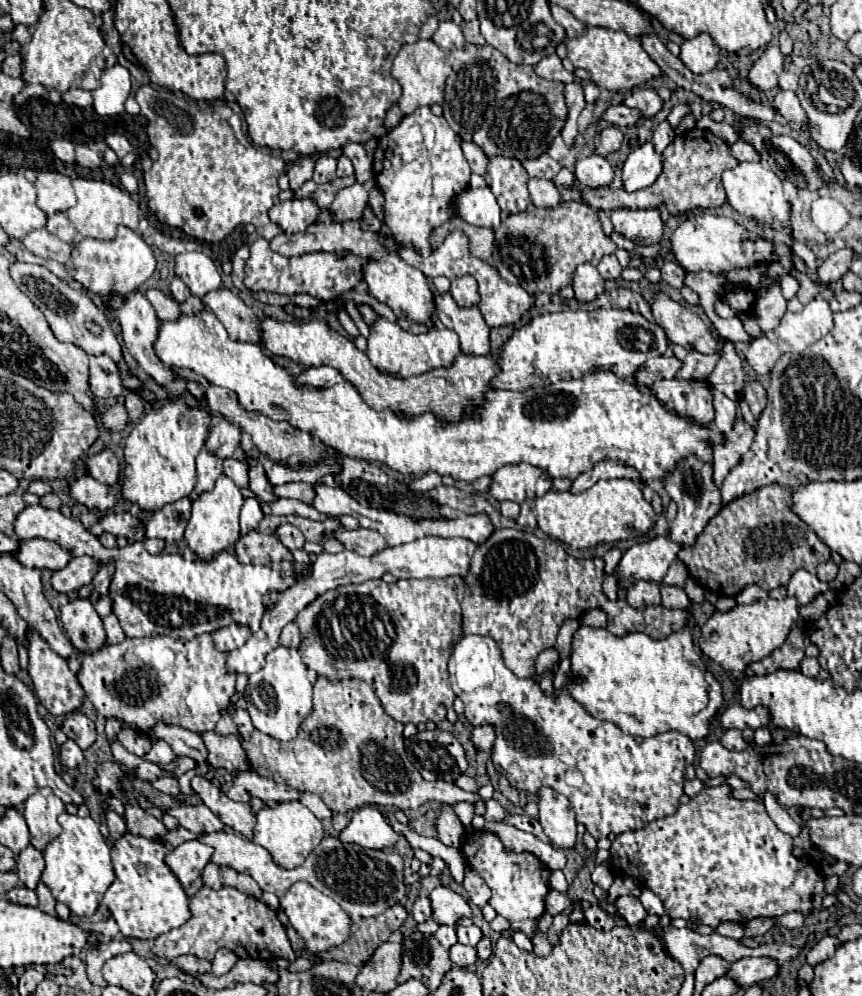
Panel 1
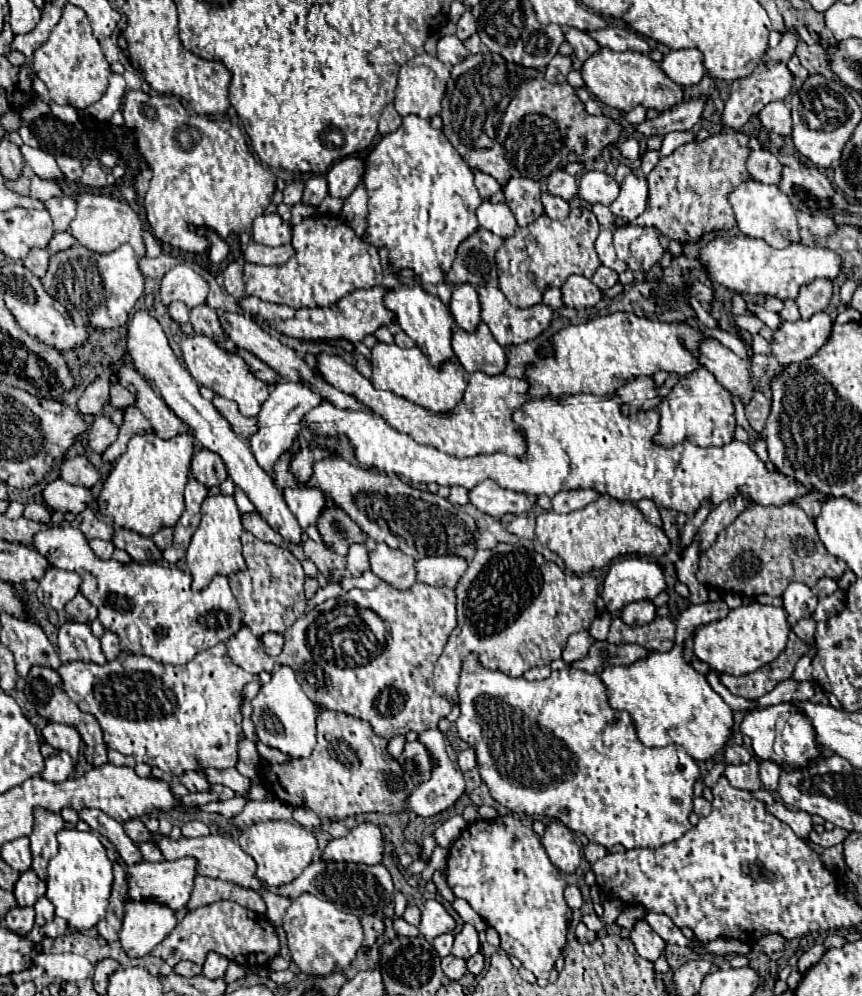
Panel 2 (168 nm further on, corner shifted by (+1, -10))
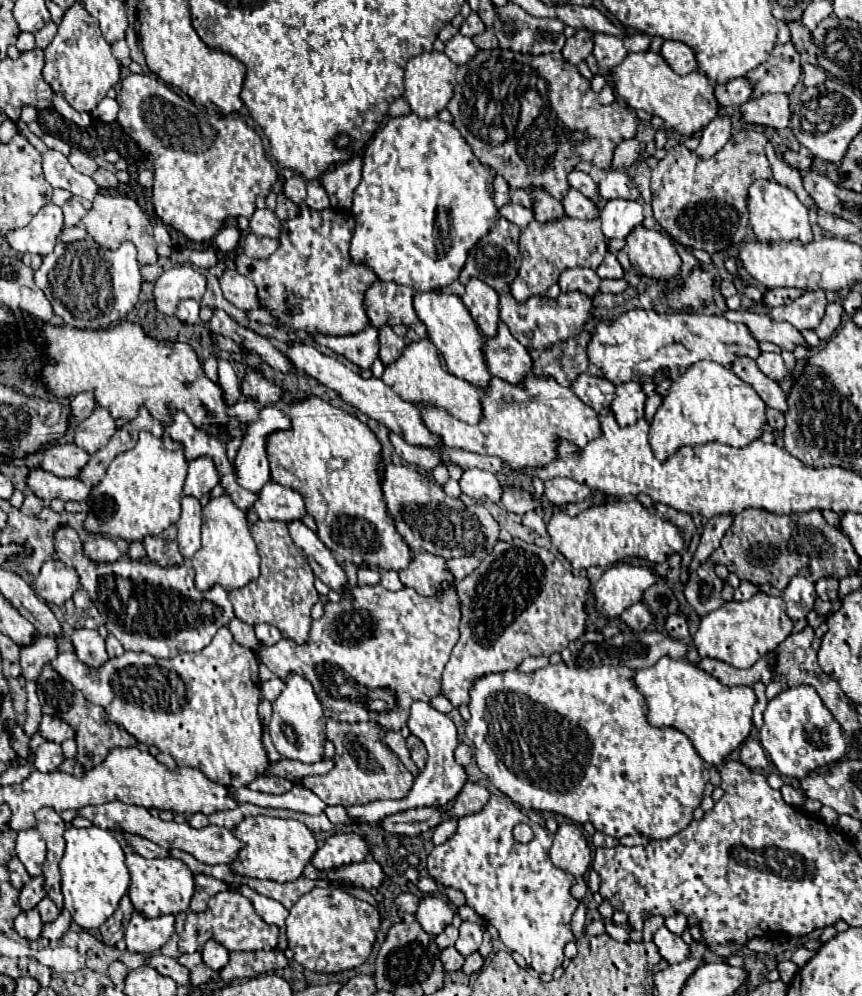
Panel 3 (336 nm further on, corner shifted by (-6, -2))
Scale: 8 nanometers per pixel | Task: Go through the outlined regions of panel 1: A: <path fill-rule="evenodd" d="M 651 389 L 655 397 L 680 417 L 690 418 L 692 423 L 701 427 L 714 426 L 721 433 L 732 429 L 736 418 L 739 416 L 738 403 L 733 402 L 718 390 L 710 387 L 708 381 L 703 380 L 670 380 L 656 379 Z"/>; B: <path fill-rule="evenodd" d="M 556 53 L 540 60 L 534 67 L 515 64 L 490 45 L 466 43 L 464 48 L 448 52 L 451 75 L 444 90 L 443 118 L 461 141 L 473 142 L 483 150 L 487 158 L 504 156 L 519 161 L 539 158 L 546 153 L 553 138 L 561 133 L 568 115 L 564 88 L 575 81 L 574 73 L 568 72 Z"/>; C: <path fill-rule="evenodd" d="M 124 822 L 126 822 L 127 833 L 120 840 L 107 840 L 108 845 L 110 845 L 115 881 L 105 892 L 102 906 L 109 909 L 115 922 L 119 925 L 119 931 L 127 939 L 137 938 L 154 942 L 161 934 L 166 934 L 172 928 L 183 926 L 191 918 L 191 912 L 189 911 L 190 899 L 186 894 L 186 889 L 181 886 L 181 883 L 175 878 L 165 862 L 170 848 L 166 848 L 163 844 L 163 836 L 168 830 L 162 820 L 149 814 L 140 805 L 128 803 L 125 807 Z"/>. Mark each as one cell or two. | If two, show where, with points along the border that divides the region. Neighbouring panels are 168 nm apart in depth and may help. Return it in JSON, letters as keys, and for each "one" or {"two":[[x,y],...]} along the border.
{"A":{"two":[[711,388],[710,392],[715,412],[713,425]]},"B":{"two":[[534,67],[534,71],[540,77],[562,81],[565,84]]},"C":{"two":[[127,832],[145,837],[162,841]]}}

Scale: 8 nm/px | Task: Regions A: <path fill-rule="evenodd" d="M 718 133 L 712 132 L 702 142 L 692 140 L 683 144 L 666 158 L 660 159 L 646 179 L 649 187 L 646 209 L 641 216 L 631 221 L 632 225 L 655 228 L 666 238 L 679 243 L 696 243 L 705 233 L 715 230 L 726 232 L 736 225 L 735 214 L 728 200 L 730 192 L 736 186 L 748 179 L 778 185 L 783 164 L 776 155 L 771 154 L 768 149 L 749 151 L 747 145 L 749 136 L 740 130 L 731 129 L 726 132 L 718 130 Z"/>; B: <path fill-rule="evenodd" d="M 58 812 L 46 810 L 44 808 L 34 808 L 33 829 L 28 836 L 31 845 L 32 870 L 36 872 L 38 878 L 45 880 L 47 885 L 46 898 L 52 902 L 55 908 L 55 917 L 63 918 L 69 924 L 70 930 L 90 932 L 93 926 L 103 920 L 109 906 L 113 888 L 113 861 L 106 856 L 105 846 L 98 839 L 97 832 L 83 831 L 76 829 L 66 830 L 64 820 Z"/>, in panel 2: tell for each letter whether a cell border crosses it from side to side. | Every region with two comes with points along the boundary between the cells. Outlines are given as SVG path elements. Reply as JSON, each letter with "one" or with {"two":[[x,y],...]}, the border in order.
{"A":{"two":[[749,151],[745,161],[745,168],[751,178]]},"B":{"two":[[64,828],[56,834],[58,849],[48,861],[45,879]]}}

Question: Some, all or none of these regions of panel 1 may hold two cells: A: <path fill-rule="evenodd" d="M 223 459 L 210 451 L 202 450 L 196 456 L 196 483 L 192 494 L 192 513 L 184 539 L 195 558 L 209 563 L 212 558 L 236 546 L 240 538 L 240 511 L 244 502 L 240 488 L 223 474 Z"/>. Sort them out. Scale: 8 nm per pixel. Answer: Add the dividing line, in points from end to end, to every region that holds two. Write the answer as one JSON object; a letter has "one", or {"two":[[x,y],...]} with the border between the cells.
{"A":{"two":[[222,472],[216,478],[210,490],[203,491],[191,498]]}}

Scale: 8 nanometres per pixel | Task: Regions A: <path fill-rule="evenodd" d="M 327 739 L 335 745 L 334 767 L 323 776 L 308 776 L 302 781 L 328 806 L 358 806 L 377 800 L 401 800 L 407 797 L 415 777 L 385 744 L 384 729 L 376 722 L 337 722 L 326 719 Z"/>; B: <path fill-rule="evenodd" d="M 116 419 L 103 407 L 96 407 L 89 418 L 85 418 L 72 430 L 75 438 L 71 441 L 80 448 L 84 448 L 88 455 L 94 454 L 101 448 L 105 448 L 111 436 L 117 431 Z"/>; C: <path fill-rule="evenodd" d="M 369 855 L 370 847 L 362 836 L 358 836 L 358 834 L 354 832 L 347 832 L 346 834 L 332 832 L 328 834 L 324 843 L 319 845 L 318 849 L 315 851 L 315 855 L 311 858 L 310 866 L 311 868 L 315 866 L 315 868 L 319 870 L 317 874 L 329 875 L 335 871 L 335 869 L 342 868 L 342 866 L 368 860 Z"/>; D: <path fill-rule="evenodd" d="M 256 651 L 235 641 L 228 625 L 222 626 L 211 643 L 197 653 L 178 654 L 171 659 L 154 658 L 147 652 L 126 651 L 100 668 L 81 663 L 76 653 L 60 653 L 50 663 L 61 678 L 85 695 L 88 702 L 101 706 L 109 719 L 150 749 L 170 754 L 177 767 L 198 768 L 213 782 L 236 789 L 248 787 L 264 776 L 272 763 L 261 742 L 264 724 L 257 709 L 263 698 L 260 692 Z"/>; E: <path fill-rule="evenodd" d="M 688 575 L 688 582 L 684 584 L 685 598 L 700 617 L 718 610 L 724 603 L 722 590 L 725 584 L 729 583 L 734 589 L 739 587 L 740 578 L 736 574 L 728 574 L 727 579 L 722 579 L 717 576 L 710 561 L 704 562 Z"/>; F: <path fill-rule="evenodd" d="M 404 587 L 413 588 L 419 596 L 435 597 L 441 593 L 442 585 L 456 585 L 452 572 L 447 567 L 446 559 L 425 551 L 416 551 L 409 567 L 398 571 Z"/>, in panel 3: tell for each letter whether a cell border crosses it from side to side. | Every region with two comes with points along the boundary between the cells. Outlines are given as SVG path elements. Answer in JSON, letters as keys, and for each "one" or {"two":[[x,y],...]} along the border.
{"A":"one","B":"one","C":"one","D":"one","E":"one","F":"one"}

